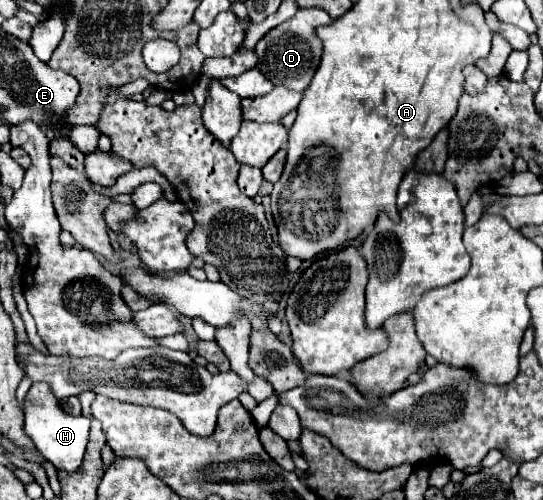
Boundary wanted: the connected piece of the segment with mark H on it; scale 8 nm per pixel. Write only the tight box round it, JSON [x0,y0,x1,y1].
[24,382,90,472]

